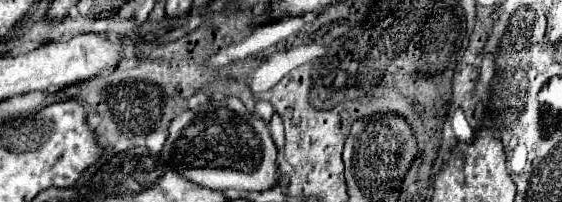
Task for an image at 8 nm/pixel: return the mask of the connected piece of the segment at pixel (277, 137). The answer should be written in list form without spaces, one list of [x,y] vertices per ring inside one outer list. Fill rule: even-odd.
[[[273,113],[271,121],[269,121],[269,129],[271,129],[271,135],[273,135],[275,145],[281,149],[283,143],[285,143],[285,137],[283,137],[283,121],[281,121],[281,117],[277,113]]]

